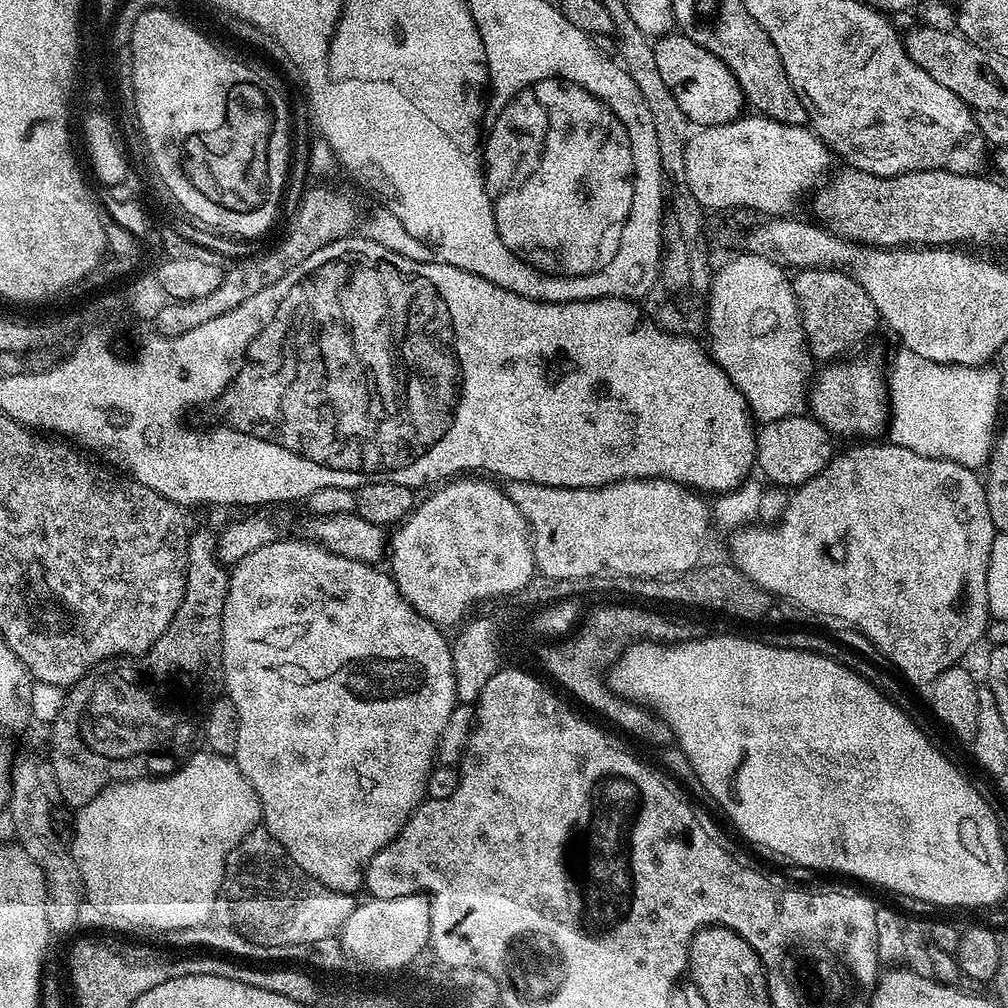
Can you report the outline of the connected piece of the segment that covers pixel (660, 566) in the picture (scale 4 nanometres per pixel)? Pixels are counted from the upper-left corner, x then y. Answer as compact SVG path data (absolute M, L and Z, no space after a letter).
M509 480L503 485L504 492L510 498L521 514L526 518L528 529L532 537L532 553L536 559L538 572L550 578L590 578L591 576L617 577L629 576L638 579L659 580L661 578L675 578L701 563L700 555L704 552L704 543L708 540L708 520L710 524L710 504L701 493L687 488L673 480L619 480L601 488L555 488L542 486L530 482Z

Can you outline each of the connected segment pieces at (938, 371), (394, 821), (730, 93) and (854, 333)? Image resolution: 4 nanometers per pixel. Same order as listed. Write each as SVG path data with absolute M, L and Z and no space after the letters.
M900 346L897 347L896 357L892 360L892 373L887 373L888 394L890 397L890 423L886 429L891 443L906 446L906 450L914 450L914 454L922 454L926 458L942 458L950 462L958 462L962 466L973 470L980 470L988 463L988 457L992 455L992 445L994 437L998 432L998 423L996 424L996 415L1000 412L1000 391L1002 385L1000 383L1000 373L995 367L981 366L978 368L967 368L961 364L939 364L938 362L930 362L930 358L921 358L920 355L914 354L914 350Z
M277 538L270 542L270 546L262 546L262 550L254 550L254 554L246 554L246 558L231 565L228 594L222 610L222 688L228 691L225 692L227 699L234 702L240 723L234 757L236 769L258 794L263 827L282 842L295 864L322 882L322 886L335 892L356 894L364 888L364 872L374 854L378 854L400 833L404 823L426 799L436 747L458 703L452 644L441 629L404 601L387 571L379 572L379 567L339 556L321 544L299 539Z
M682 34L672 35L661 35L657 39L660 41L652 44L652 50L663 81L678 100L688 121L696 126L711 126L739 120L746 108L744 91L742 86L738 86L726 62L710 54L710 50L698 46L698 42Z
M805 268L803 270L797 271L795 275L791 277L792 281L792 293L796 295L796 301L800 307L800 317L802 318L802 326L804 327L804 335L808 338L808 350L812 353L813 357L820 362L832 362L837 358L847 357L849 354L855 350L859 344L864 344L872 335L876 332L876 327L881 327L882 321L880 315L876 312L876 307L874 302L870 302L870 294L866 294L866 290L862 290L860 283L852 277L847 271L841 270L839 268Z

